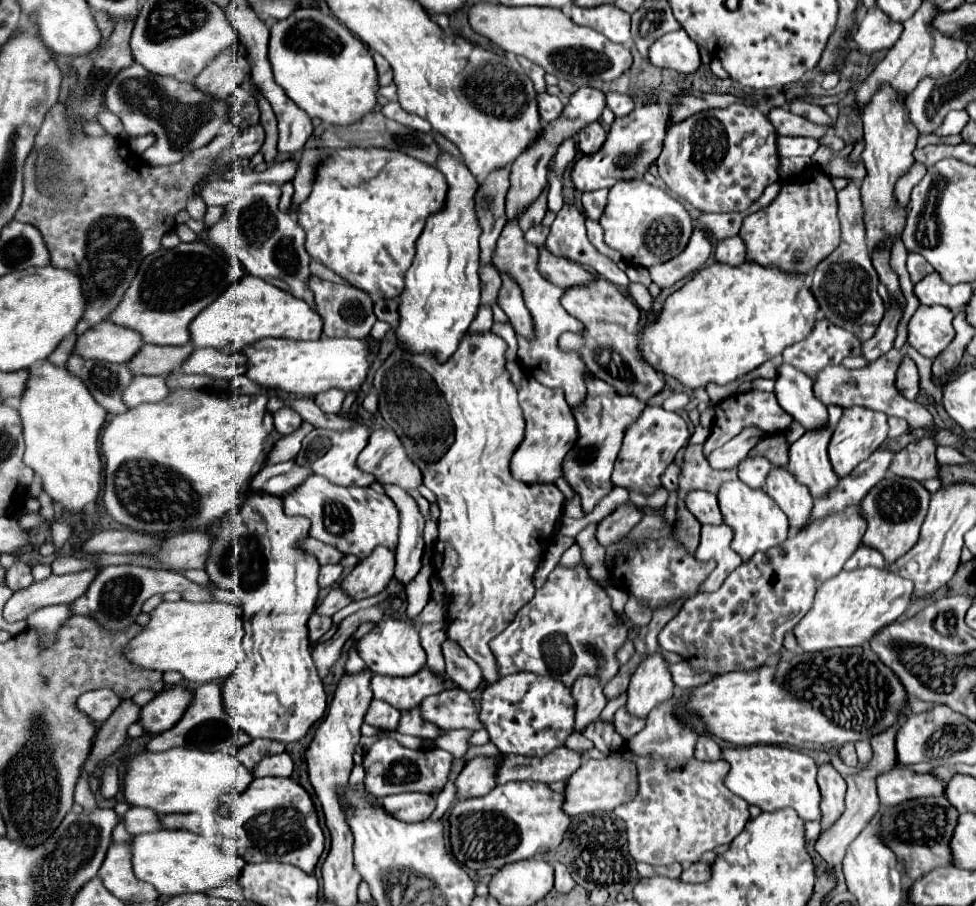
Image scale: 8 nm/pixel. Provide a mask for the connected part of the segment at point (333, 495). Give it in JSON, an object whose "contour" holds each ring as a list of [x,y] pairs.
{"contour":[[[311,475],[297,491],[285,495],[285,513],[307,517],[311,521],[309,535],[337,547],[343,555],[351,553],[365,559],[377,545],[389,547],[391,551],[397,547],[397,507],[385,493],[375,493],[371,487],[341,487],[329,483],[325,477]]]}

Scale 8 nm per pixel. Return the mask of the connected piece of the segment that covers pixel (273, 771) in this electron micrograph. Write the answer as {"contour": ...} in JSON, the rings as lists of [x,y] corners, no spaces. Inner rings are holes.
{"contour":[[[285,751],[281,755],[271,755],[265,757],[259,767],[255,769],[255,777],[265,777],[265,775],[273,775],[273,777],[289,777],[293,773],[293,759],[291,755]]]}

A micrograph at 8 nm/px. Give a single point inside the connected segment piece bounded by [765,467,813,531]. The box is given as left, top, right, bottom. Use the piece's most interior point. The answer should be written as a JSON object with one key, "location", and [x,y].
{"location":[793,498]}

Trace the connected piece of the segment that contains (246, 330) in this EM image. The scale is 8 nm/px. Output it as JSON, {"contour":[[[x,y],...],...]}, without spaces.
{"contour":[[[245,275],[221,293],[207,309],[203,309],[189,325],[191,343],[195,347],[215,347],[243,351],[257,339],[285,337],[285,339],[319,339],[323,333],[323,319],[311,309],[309,303],[265,283],[259,277]]]}

